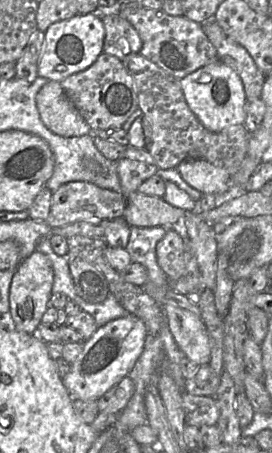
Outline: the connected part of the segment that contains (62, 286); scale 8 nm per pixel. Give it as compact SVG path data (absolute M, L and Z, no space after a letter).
M49 237L41 239L36 250L44 253L52 263L54 271L52 293L63 293L69 300L80 305L80 297L75 292L67 258L65 256L59 256L53 251Z

